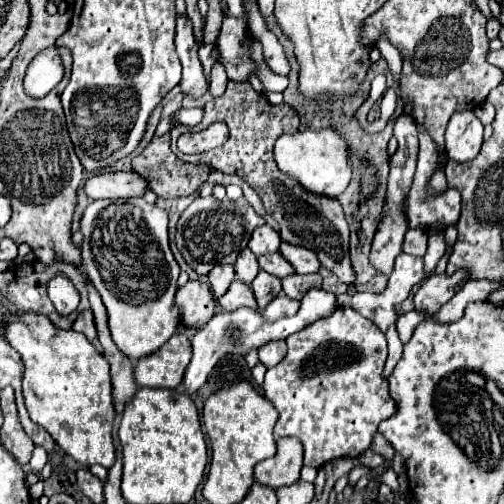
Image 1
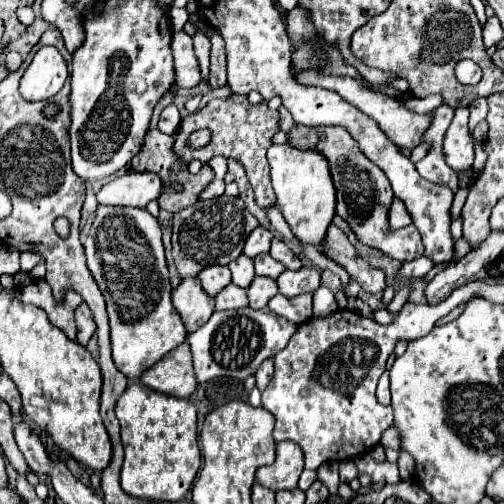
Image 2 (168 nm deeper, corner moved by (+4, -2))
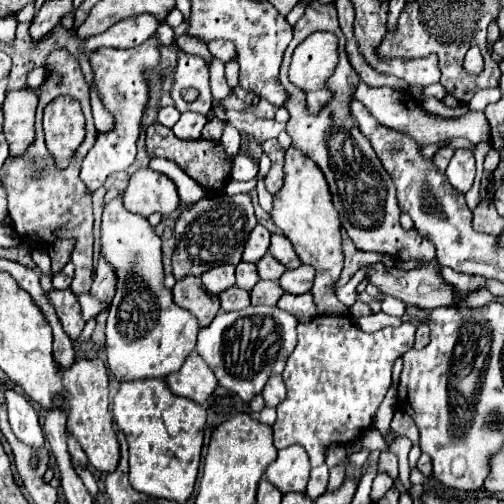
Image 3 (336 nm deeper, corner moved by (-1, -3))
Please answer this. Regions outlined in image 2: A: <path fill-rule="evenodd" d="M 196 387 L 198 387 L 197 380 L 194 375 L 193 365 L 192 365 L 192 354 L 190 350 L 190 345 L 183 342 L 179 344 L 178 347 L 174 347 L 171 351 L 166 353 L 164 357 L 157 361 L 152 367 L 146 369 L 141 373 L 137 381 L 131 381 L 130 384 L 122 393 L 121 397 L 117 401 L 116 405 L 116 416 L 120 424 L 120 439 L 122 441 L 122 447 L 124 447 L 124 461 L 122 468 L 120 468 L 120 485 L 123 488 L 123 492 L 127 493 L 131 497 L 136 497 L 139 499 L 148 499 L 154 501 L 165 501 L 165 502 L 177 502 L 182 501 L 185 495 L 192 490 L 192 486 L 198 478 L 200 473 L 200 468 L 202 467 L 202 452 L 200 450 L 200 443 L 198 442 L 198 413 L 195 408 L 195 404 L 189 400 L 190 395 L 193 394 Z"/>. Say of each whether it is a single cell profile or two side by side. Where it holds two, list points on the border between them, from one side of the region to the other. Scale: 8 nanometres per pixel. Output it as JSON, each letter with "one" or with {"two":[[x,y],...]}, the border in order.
{"A":{"two":[[137,381],[158,392],[188,399]]}}

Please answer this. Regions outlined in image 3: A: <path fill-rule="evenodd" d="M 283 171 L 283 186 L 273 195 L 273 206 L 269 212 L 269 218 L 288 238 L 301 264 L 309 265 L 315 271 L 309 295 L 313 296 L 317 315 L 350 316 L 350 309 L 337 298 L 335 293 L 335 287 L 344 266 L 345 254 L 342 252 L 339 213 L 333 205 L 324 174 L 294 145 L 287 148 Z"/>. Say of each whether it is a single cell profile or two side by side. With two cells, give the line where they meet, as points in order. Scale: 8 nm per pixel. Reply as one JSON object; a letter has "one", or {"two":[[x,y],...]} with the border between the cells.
{"A":"one"}

